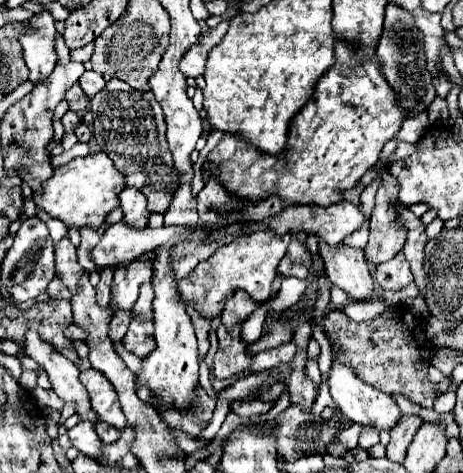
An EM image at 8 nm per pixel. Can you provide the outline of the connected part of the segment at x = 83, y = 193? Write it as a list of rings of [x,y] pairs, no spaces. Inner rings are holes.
[[[103,153],[77,157],[71,163],[57,167],[53,177],[43,183],[39,193],[33,193],[33,201],[39,211],[61,219],[67,229],[81,231],[85,225],[99,229],[105,217],[119,207],[119,193],[125,187],[125,177],[113,167],[113,161]]]

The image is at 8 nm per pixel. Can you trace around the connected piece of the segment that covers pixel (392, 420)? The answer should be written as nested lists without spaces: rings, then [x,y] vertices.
[[[333,361],[331,373],[329,373],[329,389],[331,389],[333,401],[339,405],[341,413],[343,413],[349,421],[353,421],[353,423],[367,425],[367,427],[375,427],[375,429],[379,429],[379,431],[383,431],[383,429],[391,431],[391,429],[399,423],[401,411],[399,411],[395,399],[391,399],[389,395],[381,393],[379,389],[363,383],[349,367],[341,365],[339,361]]]

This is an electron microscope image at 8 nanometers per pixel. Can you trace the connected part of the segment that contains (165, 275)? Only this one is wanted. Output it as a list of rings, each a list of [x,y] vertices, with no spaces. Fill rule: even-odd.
[[[163,245],[157,249],[159,259],[155,261],[155,341],[157,349],[143,359],[143,369],[137,375],[137,381],[145,387],[151,387],[151,391],[159,389],[159,399],[163,403],[173,403],[179,409],[185,409],[189,403],[195,401],[195,387],[199,383],[199,361],[197,361],[197,337],[193,323],[179,299],[177,291],[177,279],[171,273],[169,265],[169,251],[171,245]]]

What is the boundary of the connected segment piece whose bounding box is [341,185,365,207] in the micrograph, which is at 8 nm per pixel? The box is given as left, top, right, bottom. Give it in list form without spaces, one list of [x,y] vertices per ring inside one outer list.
[[[355,185],[353,189],[349,189],[349,191],[345,191],[345,193],[341,195],[341,201],[349,201],[349,203],[355,203],[355,207],[361,207],[359,195],[363,193],[363,189],[365,189],[365,185]]]

